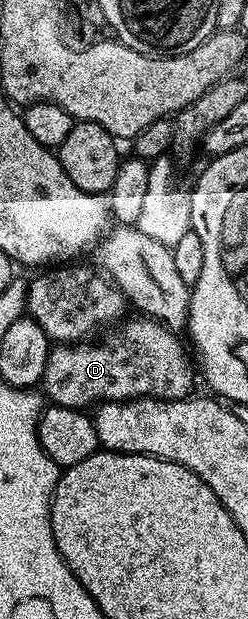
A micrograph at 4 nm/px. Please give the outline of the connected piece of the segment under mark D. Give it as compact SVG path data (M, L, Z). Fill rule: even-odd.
M147 315L135 316L129 316L119 327L105 332L104 341L57 344L48 355L42 382L43 396L51 404L81 411L105 401L134 401L137 397L177 401L189 396L196 377L192 374L194 361L186 345L184 350L183 343L176 338L179 336L167 325L161 325Z

